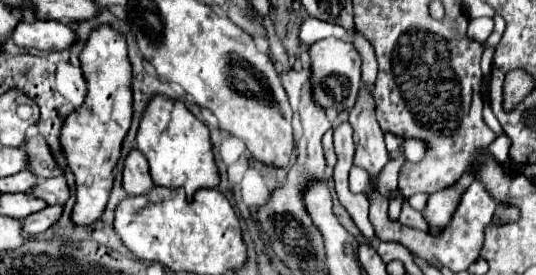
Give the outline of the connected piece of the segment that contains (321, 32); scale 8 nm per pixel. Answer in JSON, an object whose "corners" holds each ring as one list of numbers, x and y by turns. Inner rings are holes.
{"corners":[[307,17,303,19,301,27,299,27,299,39,303,43,315,43,319,39,325,39,325,37,345,37,345,29,341,25,333,25,333,23,325,23,325,21,319,21,315,17]]}

